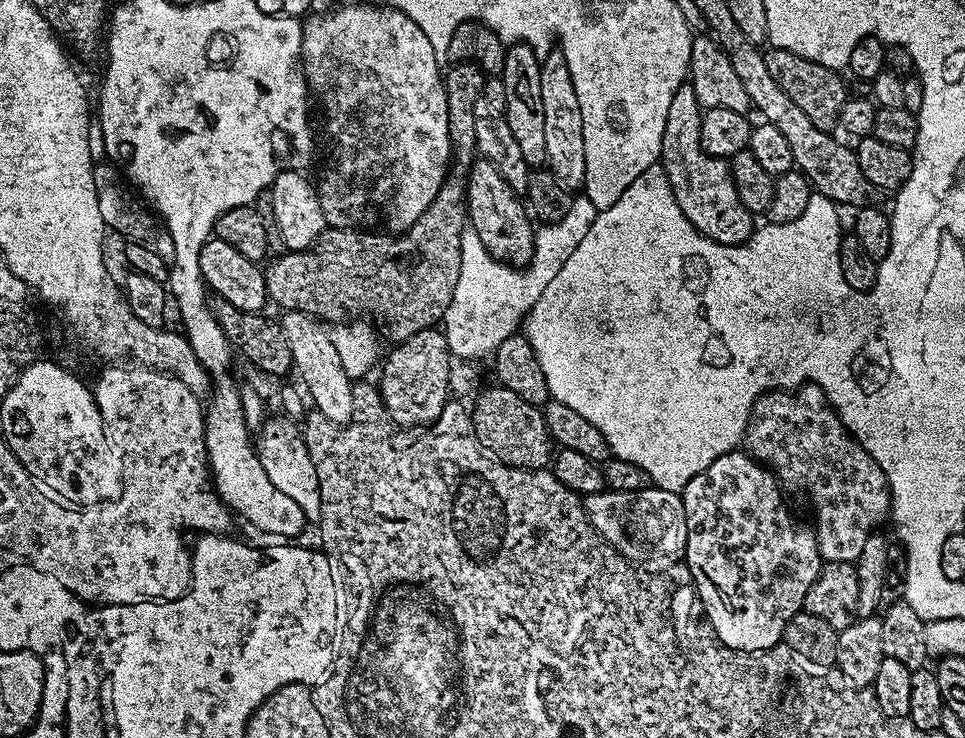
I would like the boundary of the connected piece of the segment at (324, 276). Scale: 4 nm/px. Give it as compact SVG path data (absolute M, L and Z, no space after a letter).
M469 62L451 65L442 79L452 158L434 202L430 202L422 218L399 238L392 234L371 236L364 232L368 230L328 226L312 247L301 252L285 251L284 256L263 269L268 298L273 305L276 303L280 310L315 314L321 321L336 320L332 322L359 317L356 316L359 312L373 312L384 320L392 342L405 340L418 334L418 330L435 328L441 323L461 273L462 224L468 212L468 172L478 159L474 102L483 97L486 77L475 62Z

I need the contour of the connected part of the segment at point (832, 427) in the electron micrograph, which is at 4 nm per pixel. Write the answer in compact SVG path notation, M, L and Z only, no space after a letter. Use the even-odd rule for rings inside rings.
M811 382L805 383L795 394L788 390L773 390L765 392L758 399L751 401L752 415L748 421L748 425L744 430L742 439L743 451L747 452L752 459L769 468L775 474L777 480L785 489L797 488L800 492L805 492L808 495L808 500L812 503L812 508L816 511L816 524L814 523L814 531L816 533L816 541L820 547L820 558L824 562L855 562L860 559L862 550L866 550L866 542L877 531L876 528L883 520L887 521L890 516L892 507L892 494L888 490L888 479L886 474L878 466L878 462L874 462L874 458L863 448L860 441L844 427L840 421L840 413L829 404L826 394L817 384Z

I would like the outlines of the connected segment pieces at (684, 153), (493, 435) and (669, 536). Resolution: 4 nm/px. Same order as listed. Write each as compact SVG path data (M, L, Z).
M691 83L680 84L678 90L674 90L674 98L670 98L658 164L670 182L670 190L682 214L686 214L688 221L701 234L719 244L745 244L754 231L754 216L746 210L746 206L742 206L742 198L738 198L729 161L723 156L711 156L702 150L700 134L703 117Z
M491 386L476 400L476 405L471 405L472 429L476 436L494 454L506 464L511 464L514 468L543 468L549 467L554 455L554 441L552 435L548 433L548 427L544 421L544 413L539 407L514 394L514 390L506 390L499 386Z
M645 486L639 488L636 492L614 492L611 490L598 491L592 495L585 495L582 503L584 505L584 513L588 515L589 522L594 526L594 530L598 530L598 534L610 546L614 546L614 550L618 550L618 554L622 554L622 558L626 558L629 564L637 569L645 572L664 572L670 566L681 563L684 559L684 547L686 546L686 510L684 509L684 498L679 492L671 492L670 490L662 490L655 486Z

